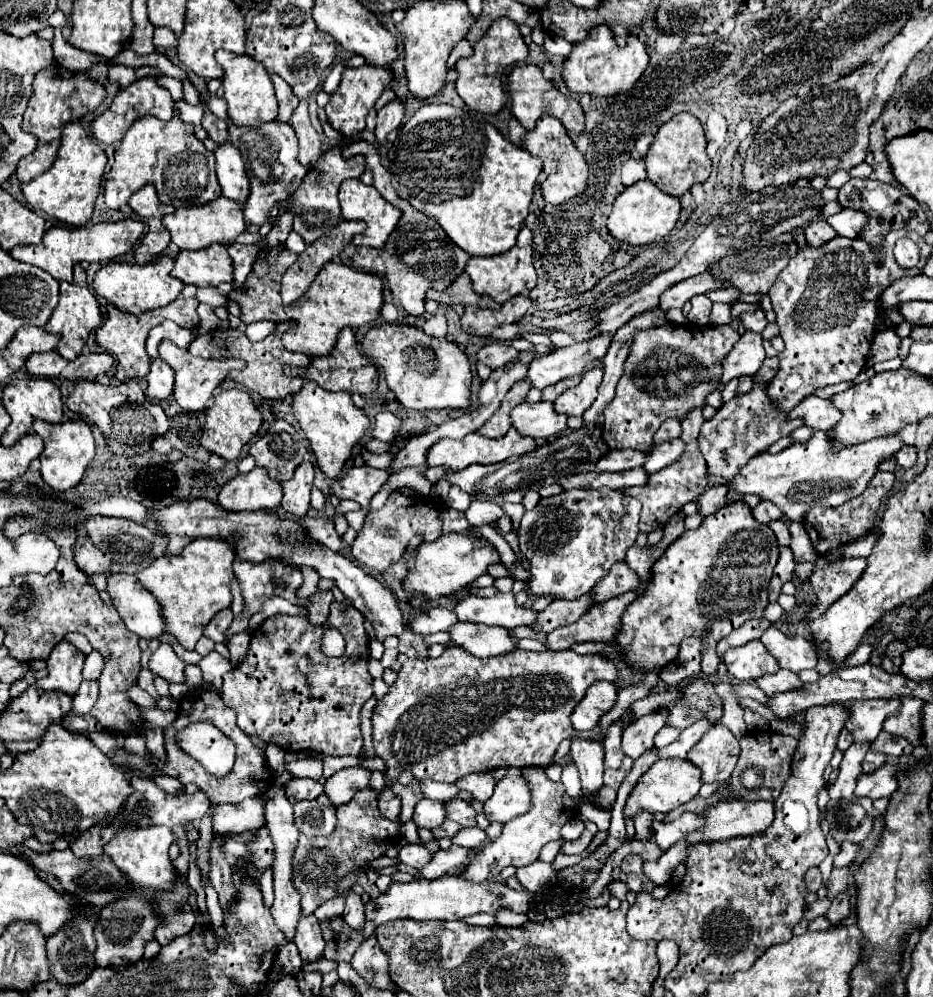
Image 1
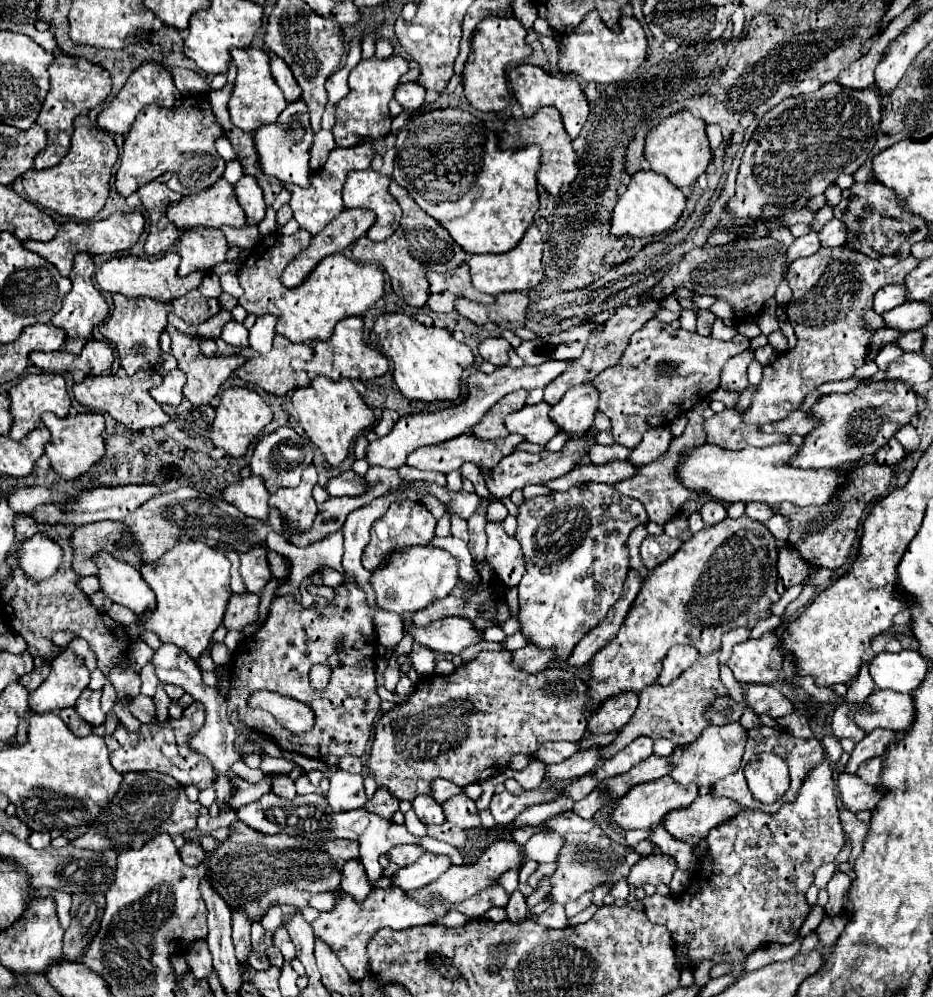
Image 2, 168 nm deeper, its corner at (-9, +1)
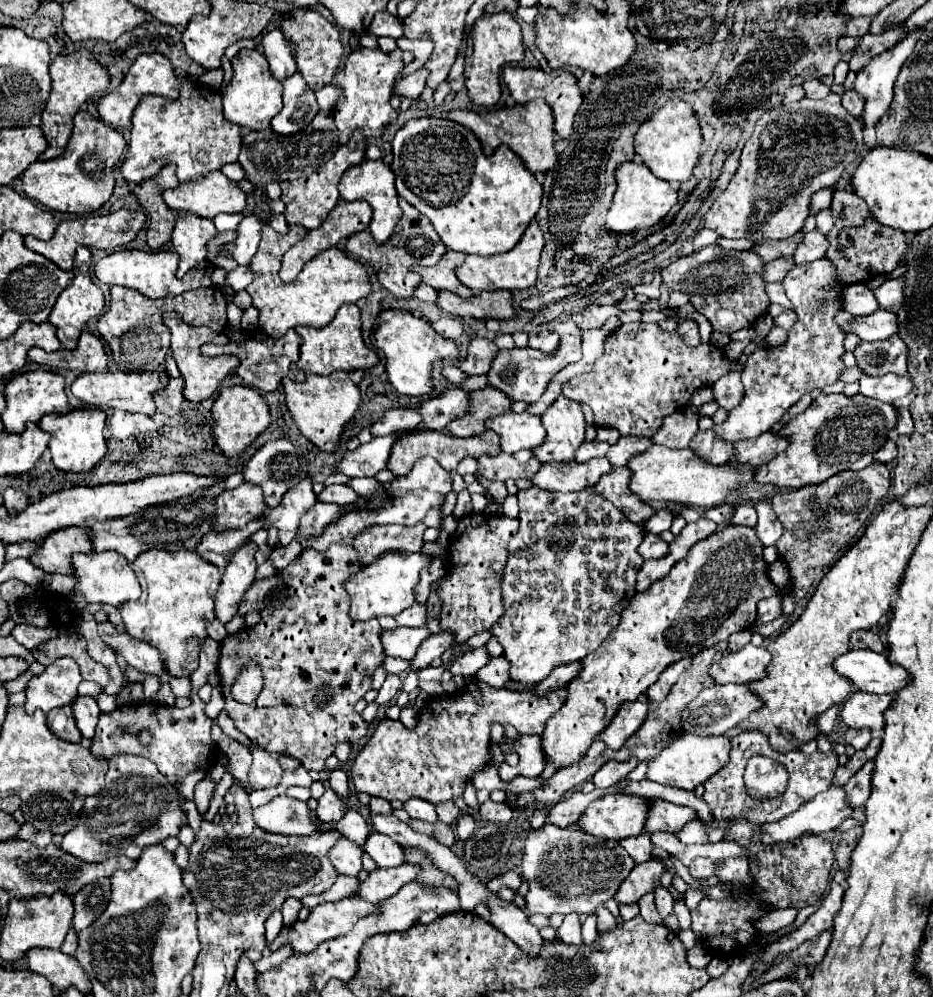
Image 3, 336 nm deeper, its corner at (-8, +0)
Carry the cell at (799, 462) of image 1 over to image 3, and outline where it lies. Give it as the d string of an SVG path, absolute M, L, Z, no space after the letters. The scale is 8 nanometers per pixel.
M653 445L645 453L633 457L627 463L627 467L633 471L629 483L631 491L643 497L645 501L679 501L689 507L711 509L725 503L731 497L757 503L765 499L765 495L773 495L779 491L775 489L775 485L759 485L755 481L755 469L751 469L751 465L743 467L733 461L727 461L723 465L711 465L709 461L703 461L703 457L699 457L699 453L695 453L691 447L667 449L665 445Z

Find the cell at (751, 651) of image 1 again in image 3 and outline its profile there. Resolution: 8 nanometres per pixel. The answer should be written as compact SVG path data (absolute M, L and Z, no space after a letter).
M747 643L739 651L731 651L721 661L711 665L711 677L717 683L739 683L749 685L767 677L767 665L771 661L771 653L765 647L755 647Z

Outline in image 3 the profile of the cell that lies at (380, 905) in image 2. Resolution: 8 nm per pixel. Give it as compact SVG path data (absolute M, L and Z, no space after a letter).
M345 897L335 903L321 903L311 909L311 915L307 921L295 921L293 929L283 929L279 933L279 937L273 943L269 943L269 949L275 951L283 943L289 943L289 945L293 945L293 949L297 953L311 953L311 949L317 949L319 943L323 943L327 939L335 939L343 933L349 933L359 919L363 919L367 915L375 915L375 913L379 913L379 907L371 905L371 901L363 901L363 897Z

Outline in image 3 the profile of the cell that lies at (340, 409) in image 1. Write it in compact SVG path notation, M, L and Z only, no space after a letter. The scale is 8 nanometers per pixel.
M337 371L327 377L315 377L307 375L303 383L295 383L291 379L283 381L285 391L285 403L289 411L293 413L293 421L297 423L299 431L321 451L337 453L339 451L339 439L347 423L351 423L361 407L361 393L357 385L349 379L349 373Z

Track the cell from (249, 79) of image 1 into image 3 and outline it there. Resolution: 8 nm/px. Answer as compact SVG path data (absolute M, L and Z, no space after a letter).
M241 49L233 57L233 79L223 91L223 115L227 121L249 131L263 131L281 109L283 87L269 73L269 63L261 49Z

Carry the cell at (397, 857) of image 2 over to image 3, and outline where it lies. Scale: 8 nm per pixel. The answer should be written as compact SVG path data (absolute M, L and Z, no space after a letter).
M371 833L363 849L379 867L399 867L403 863L403 847L399 847L397 841L391 841L391 837L383 837L381 833Z

